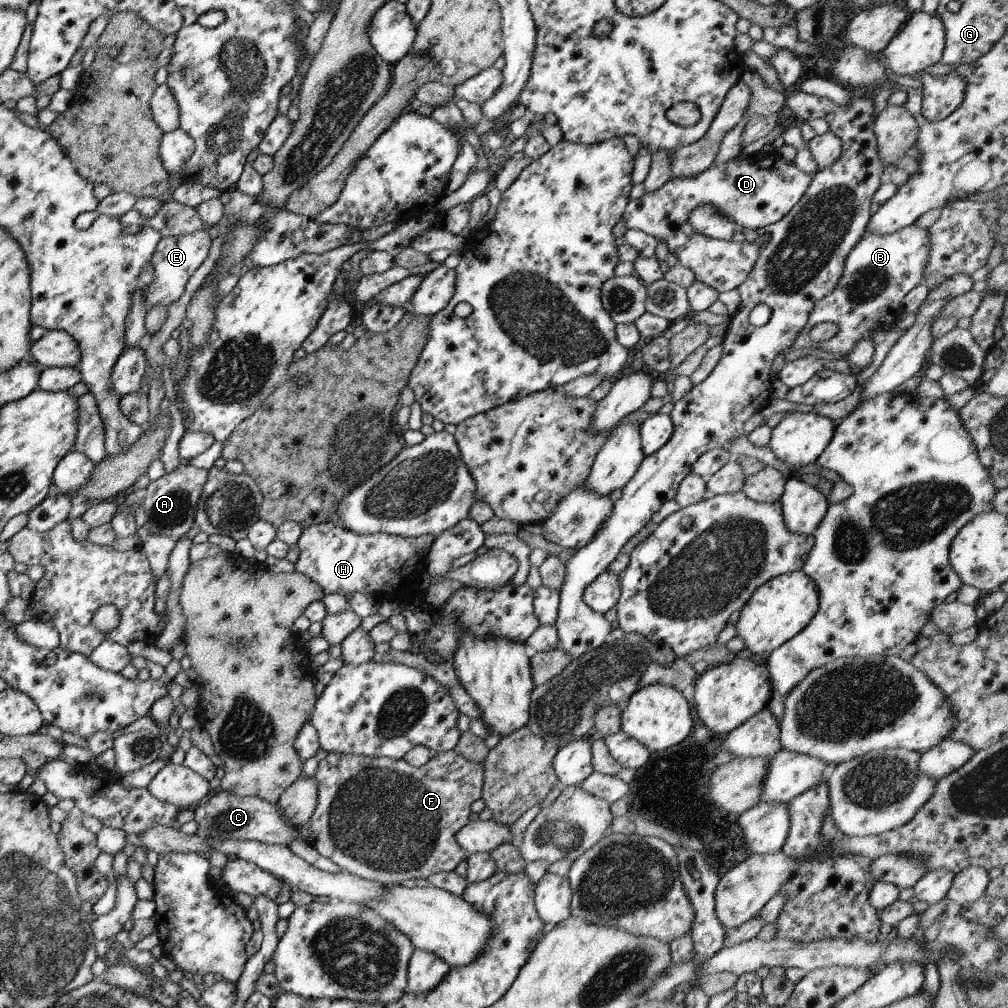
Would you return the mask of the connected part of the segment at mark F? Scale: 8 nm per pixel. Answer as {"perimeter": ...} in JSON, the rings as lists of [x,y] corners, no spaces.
{"perimeter":[[[453,750],[437,753],[433,758],[427,760],[423,766],[414,768],[409,766],[402,759],[392,760],[386,757],[367,757],[362,755],[328,753],[323,760],[318,762],[314,780],[317,782],[316,806],[311,814],[307,825],[304,827],[305,840],[313,847],[319,855],[329,858],[342,871],[357,876],[358,878],[374,881],[386,885],[387,878],[395,878],[397,882],[401,880],[411,880],[411,878],[428,878],[436,873],[452,872],[457,864],[467,855],[454,840],[454,835],[468,824],[470,805],[480,798],[482,792],[482,764],[476,764],[464,760]]]}

